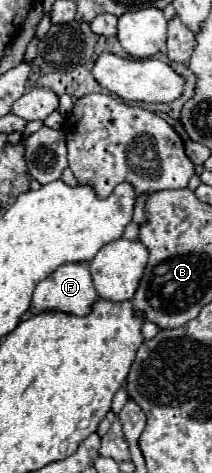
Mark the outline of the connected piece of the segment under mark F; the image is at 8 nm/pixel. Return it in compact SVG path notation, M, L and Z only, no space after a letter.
M67 263L35 287L29 311L35 315L59 311L83 317L91 313L91 305L95 301L97 291L93 287L87 265Z

